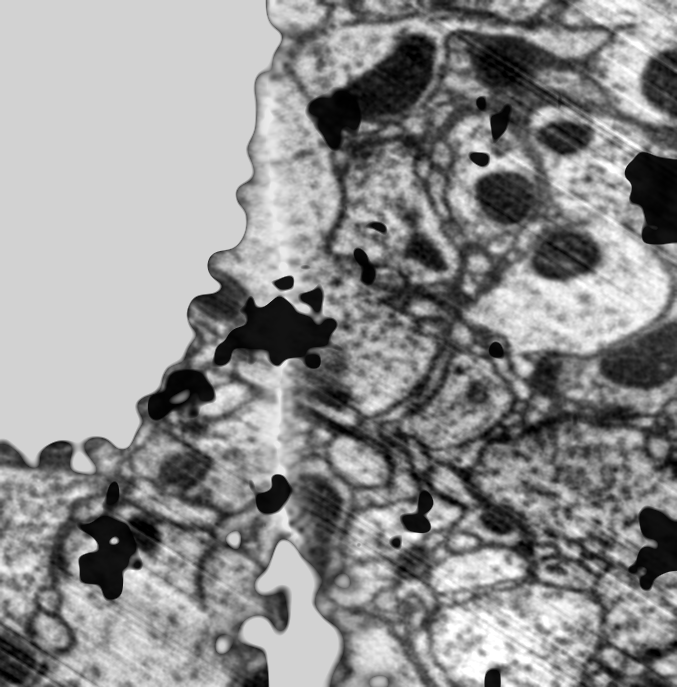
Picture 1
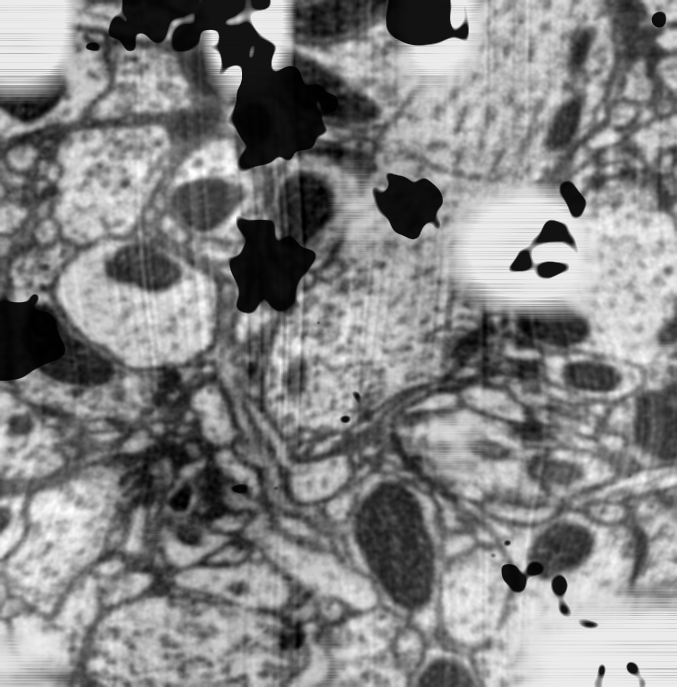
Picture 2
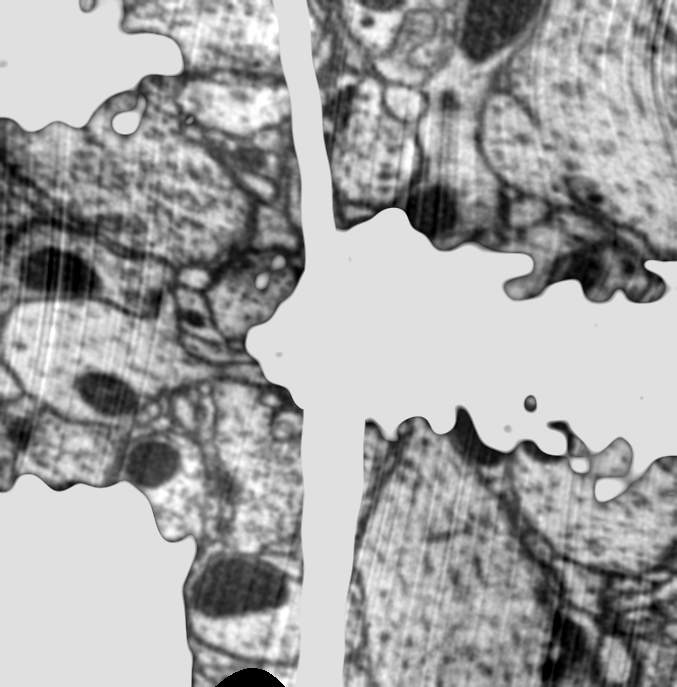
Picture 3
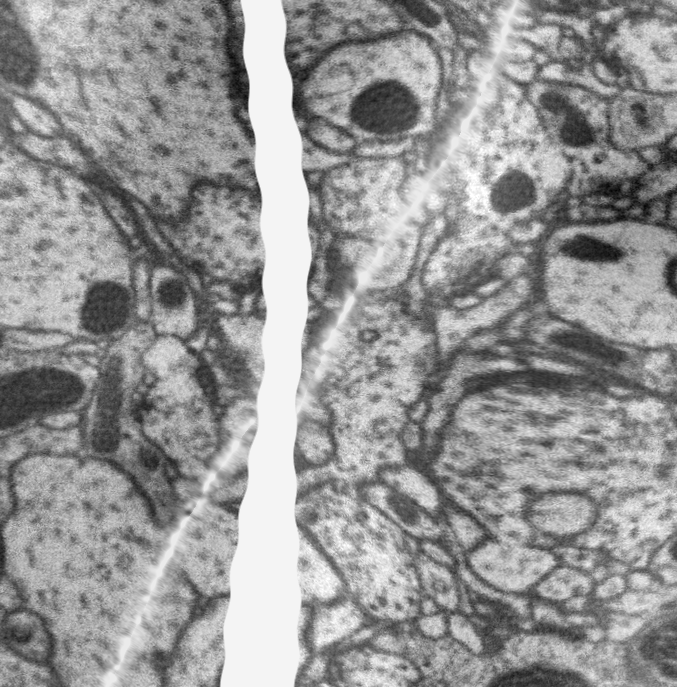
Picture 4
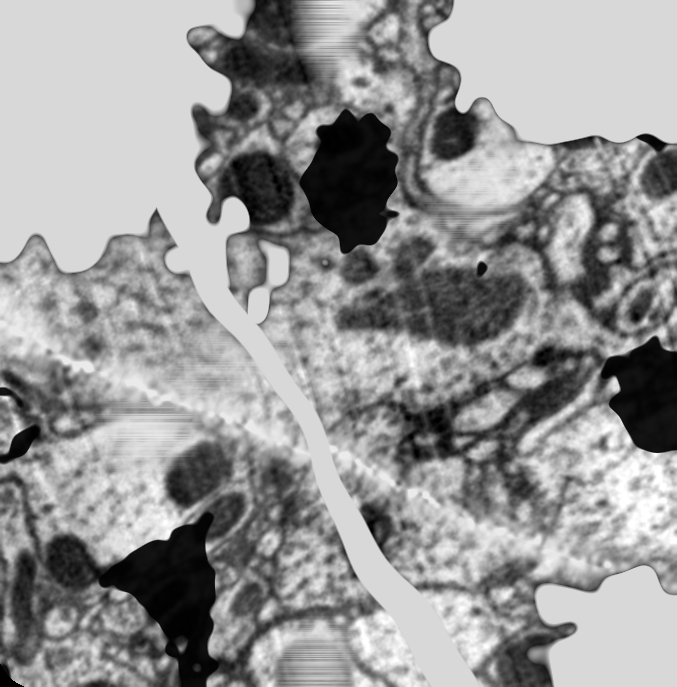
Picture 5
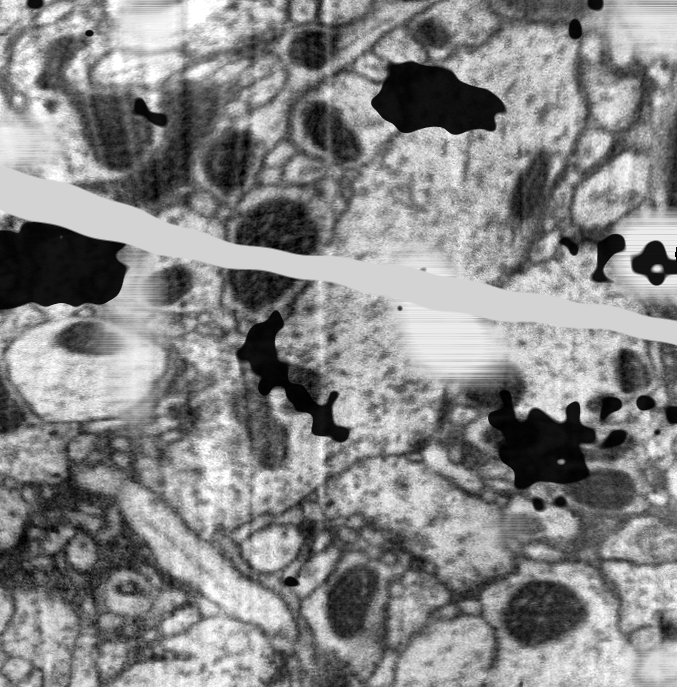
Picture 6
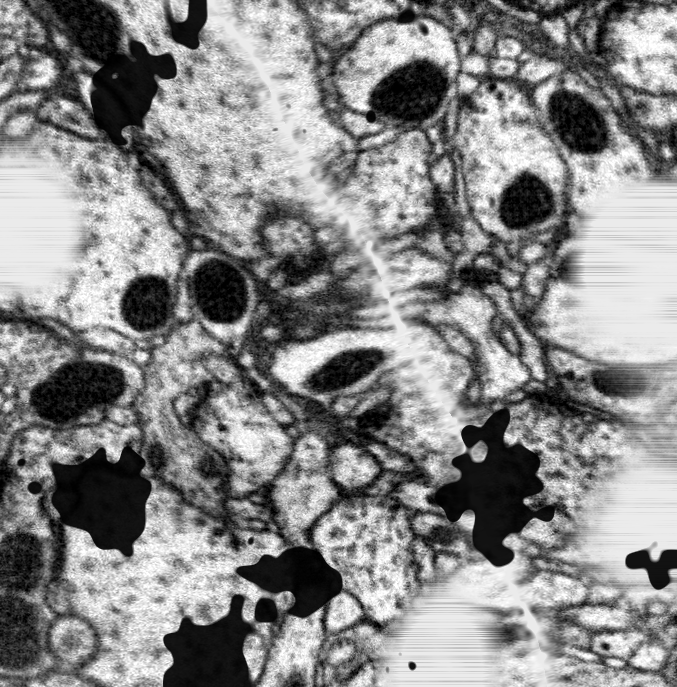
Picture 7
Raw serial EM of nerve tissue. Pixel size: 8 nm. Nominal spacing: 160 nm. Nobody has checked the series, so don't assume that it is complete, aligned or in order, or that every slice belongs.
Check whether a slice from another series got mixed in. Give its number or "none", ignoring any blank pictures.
none

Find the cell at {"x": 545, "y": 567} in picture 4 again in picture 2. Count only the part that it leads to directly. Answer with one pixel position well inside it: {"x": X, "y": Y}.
{"x": 255, "y": 586}

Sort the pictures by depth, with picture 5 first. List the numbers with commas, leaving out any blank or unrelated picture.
5, 6, 2, 1, 3, 7, 4

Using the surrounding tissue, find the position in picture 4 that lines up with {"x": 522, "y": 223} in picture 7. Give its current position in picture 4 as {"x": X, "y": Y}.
{"x": 506, "y": 215}

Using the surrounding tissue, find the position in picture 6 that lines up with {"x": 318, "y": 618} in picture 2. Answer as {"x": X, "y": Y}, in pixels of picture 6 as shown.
{"x": 280, "y": 683}

